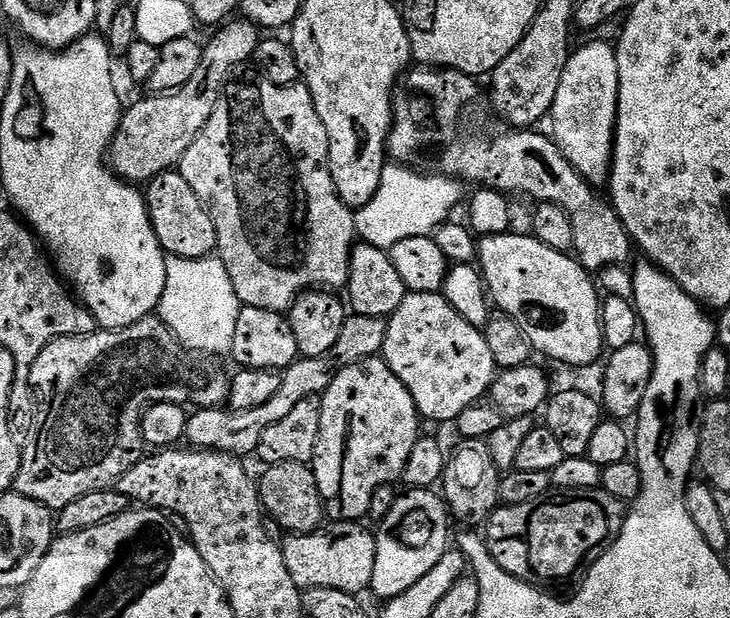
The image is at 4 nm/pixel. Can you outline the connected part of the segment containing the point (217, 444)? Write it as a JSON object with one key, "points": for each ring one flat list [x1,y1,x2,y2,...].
{"points":[[309,356,298,358,289,368,283,369,282,386,262,406,254,406,250,410,229,410,224,406,214,408,196,408,188,417,188,426,184,431,187,443,201,452,225,452,241,458,251,457,255,453,258,442,262,442,262,434,266,426,275,426,282,418,287,418,302,402,302,398,320,396,330,386,333,369,320,368,321,358]]}

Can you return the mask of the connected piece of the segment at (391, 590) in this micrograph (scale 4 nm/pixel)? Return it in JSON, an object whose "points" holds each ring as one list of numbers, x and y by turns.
{"points":[[409,489,405,493,397,497,375,535,375,566,370,592,382,602,390,601,414,586,441,561,449,547,450,517,443,497,431,489]]}

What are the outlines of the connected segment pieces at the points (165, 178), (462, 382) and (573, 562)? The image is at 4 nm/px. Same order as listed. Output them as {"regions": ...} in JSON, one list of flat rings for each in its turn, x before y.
{"regions":[[[179,171,163,172,160,176,148,181,146,199,148,201,148,216,152,220,154,234,169,257,177,256,187,260,206,260,216,252,214,222,210,218,206,206,198,198,198,194,194,194,194,190,190,190,190,182,186,182,186,178,182,178]],[[408,292,405,300,392,316,387,318,386,342,382,358,394,370,394,374,410,390,421,417,428,420,448,420,455,422,466,410,466,406,481,403,489,395,492,382,496,378,497,367,486,346,483,331,475,328,466,318,462,318,440,292]],[[601,487,556,490,540,500,525,502,522,506,505,504,497,508,486,525,488,549,494,562,498,562,498,566,502,566,506,574,530,586,541,590,576,590,588,577,594,562,598,562,598,558,602,558,602,554,606,554,606,550,618,538,625,515,626,505,618,498,610,498,610,494,606,494]]]}

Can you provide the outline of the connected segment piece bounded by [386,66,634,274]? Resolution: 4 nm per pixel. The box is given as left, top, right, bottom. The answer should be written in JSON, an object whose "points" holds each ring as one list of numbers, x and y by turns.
{"points":[[427,66,416,71,420,72,409,71,399,81,392,98,392,129,388,131,386,152,395,163,408,166,416,162,412,160,426,155,433,140,436,143,436,156,440,159,439,171,443,175,459,178,464,182,469,180,472,186,494,188,505,194,525,192,532,202,562,206,562,210,566,210,566,218,570,218,570,226,574,226,574,255,587,272,599,274,604,268,619,268,629,263,627,260,634,253,634,245,624,231,622,222,616,217,611,203,605,197,603,200,596,193,599,191,593,185,587,184,578,174,578,170,574,170,574,166,570,166,551,135,544,133,543,136,536,132,540,130,507,130,508,132,498,133,496,137,483,136,464,125,464,111,476,96,477,81,473,77,464,72]]}

